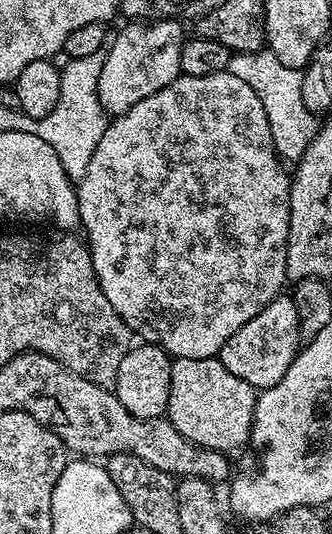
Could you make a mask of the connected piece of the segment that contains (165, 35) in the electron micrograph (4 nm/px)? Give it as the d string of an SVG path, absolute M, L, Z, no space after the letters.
M134 20L126 24L126 27L115 38L113 35L105 51L104 68L100 68L100 80L98 81L100 104L106 110L107 115L117 116L128 112L132 104L140 104L140 100L148 100L152 92L160 92L160 88L172 84L172 80L180 77L182 74L180 52L184 41L182 26L183 23L178 20Z

